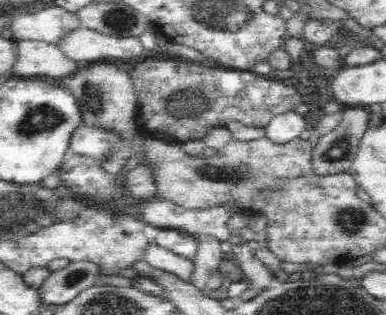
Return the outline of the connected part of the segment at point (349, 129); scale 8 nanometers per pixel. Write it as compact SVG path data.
M363 108L343 112L339 125L314 145L313 171L317 175L348 172L369 129L370 116Z

